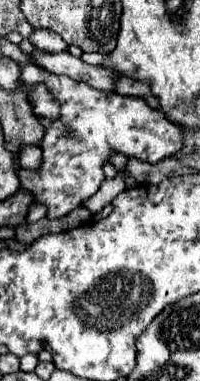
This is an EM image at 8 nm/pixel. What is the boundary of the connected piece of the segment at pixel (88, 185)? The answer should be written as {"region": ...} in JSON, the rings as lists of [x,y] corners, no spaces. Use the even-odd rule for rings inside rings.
{"region":[[[25,65],[21,75],[23,75],[23,81],[27,85],[45,83],[49,87],[49,91],[55,95],[55,99],[59,99],[59,103],[61,103],[61,121],[51,123],[51,121],[41,119],[41,123],[45,125],[45,137],[41,141],[41,149],[43,149],[41,171],[39,173],[27,171],[27,169],[19,171],[21,187],[35,193],[37,203],[47,205],[47,217],[49,219],[59,219],[59,217],[67,215],[69,211],[77,209],[85,199],[89,199],[99,189],[99,185],[103,183],[103,169],[101,167],[103,167],[105,161],[109,161],[109,155],[113,151],[123,153],[127,157],[137,157],[137,159],[147,161],[147,163],[159,163],[161,159],[177,153],[183,147],[181,133],[179,133],[177,125],[171,123],[167,117],[163,117],[161,111],[151,109],[139,97],[127,97],[127,95],[119,95],[119,93],[105,93],[105,91],[89,87],[87,83],[79,83],[79,81],[73,81],[69,77],[51,75],[43,67],[37,67],[37,65]],[[67,129],[71,129],[75,133],[75,137],[65,137]]]}

